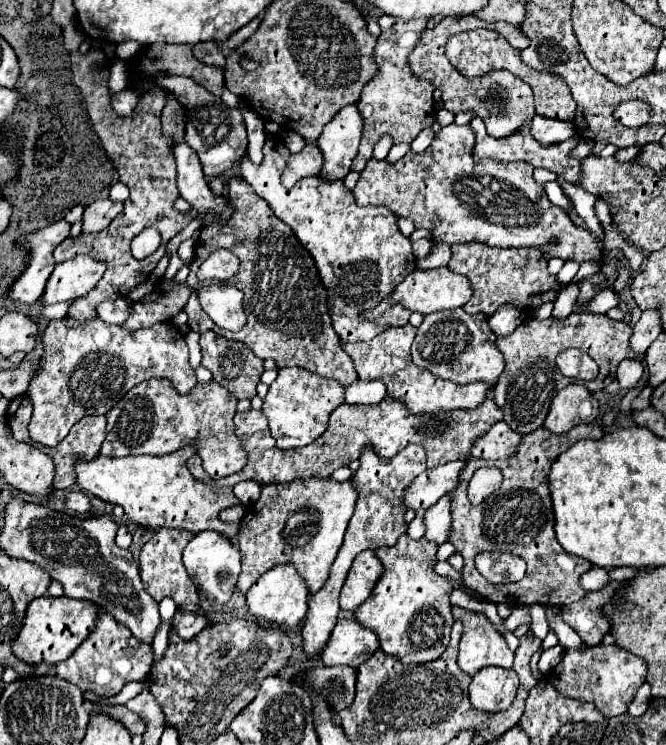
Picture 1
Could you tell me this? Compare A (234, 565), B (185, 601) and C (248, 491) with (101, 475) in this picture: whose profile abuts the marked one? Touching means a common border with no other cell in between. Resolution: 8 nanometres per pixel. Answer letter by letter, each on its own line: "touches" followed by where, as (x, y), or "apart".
A: touches (215, 531)
B: touches (175, 528)
C: touches (236, 495)

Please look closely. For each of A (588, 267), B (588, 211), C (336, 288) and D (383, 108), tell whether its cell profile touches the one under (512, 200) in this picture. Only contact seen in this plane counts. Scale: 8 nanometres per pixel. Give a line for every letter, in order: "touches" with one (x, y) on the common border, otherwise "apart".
A: touches (591, 260)
B: touches (593, 234)
C: touches (373, 205)
D: touches (365, 164)

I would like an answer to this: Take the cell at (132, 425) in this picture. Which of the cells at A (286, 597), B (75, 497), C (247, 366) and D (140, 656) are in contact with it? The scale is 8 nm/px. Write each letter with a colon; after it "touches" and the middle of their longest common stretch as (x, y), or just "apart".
A: apart
B: apart
C: touches (226, 388)
D: apart

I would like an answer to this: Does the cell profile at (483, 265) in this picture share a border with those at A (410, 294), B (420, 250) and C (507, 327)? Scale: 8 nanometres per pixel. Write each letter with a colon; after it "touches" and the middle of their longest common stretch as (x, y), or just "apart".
A: touches (466, 278)
B: apart
C: touches (508, 304)

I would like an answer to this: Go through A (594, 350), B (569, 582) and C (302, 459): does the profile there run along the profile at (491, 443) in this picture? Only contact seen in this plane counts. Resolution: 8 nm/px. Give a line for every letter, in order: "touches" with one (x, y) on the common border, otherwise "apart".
A: touches (511, 428)
B: touches (499, 458)
C: touches (481, 434)

